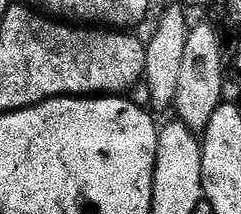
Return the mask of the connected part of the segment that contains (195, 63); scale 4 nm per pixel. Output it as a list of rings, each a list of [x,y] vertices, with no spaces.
[[[207,23],[195,24],[188,30],[184,58],[177,80],[177,97],[173,104],[176,118],[194,134],[202,134],[216,107],[223,101],[223,51],[218,33]]]

